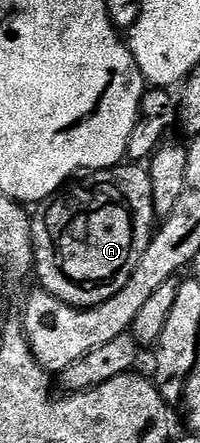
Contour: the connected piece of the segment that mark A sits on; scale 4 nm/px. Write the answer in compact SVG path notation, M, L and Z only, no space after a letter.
M126 162L121 166L104 168L101 171L91 171L89 174L83 175L81 178L75 179L73 182L59 188L49 200L45 201L33 213L30 229L34 235L36 280L38 276L39 282L42 283L39 285L51 292L56 299L62 300L65 304L72 305L73 308L94 308L98 304L103 304L105 300L112 298L124 286L128 286L128 278L132 278L136 266L140 266L140 258L144 258L144 250L148 250L151 240L154 239L156 217L154 214L154 203L152 202L152 178L150 177L150 173L145 167L139 166L134 162Z

